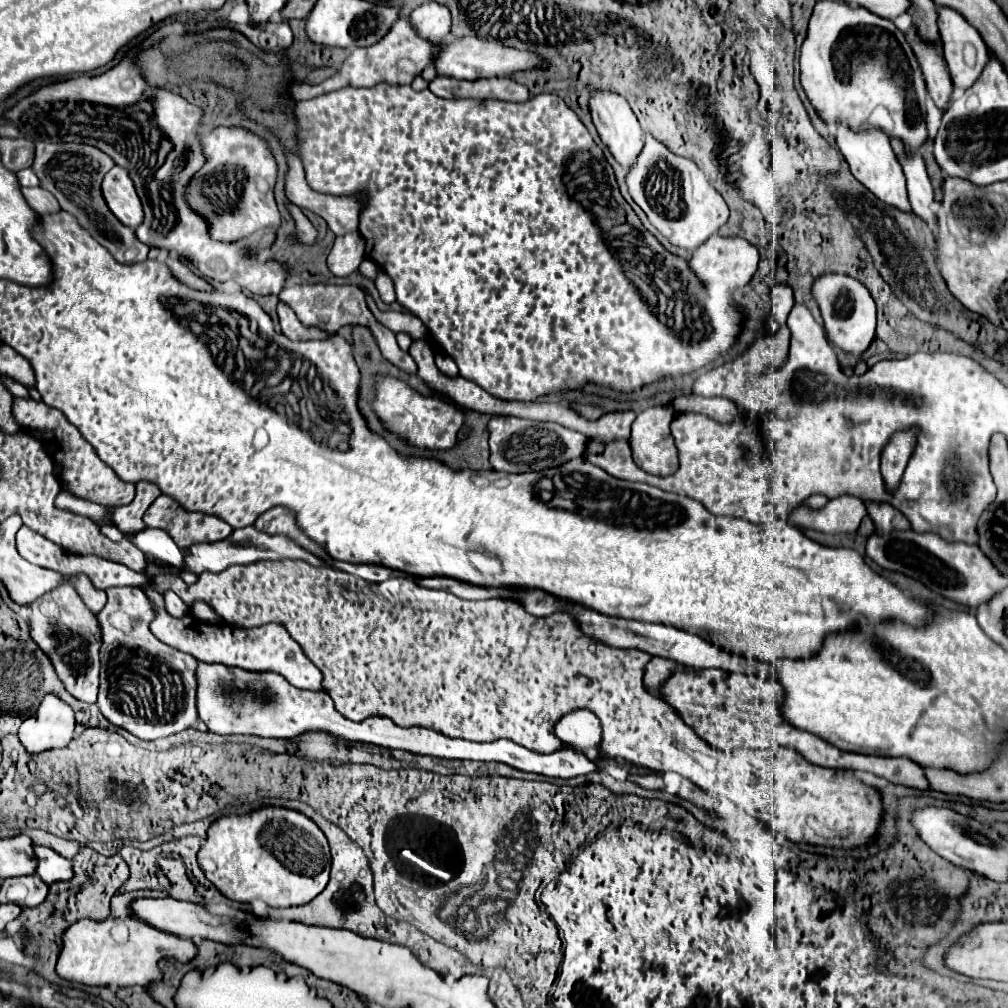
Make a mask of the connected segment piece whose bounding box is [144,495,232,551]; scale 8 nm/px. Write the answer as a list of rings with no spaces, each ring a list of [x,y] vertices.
[[[160,495],[146,509],[144,523],[148,527],[168,529],[168,535],[182,551],[194,543],[220,541],[232,533],[232,527],[224,519],[198,511],[186,511],[168,495]]]

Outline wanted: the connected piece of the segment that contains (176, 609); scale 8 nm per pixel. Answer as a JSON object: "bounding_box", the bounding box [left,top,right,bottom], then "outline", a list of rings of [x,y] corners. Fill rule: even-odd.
{"bounding_box":[164,591,188,615],"outline":[[[164,591],[164,601],[166,601],[166,609],[172,615],[182,615],[188,611],[188,607],[178,599],[178,595],[174,591]]]}

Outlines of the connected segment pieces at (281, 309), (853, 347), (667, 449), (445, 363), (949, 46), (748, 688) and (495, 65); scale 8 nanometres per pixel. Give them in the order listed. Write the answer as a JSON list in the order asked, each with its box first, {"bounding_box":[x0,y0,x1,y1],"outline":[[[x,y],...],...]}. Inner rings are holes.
[{"bounding_box":[278,301,334,341],"outline":[[[282,301],[278,303],[278,317],[280,317],[282,333],[288,339],[292,339],[292,341],[298,341],[298,339],[328,339],[328,337],[334,337],[334,333],[326,333],[324,329],[302,325],[302,321],[296,317],[296,313],[292,311],[292,307],[288,307]]]},{"bounding_box":[812,273,876,355],"outline":[[[842,273],[822,275],[812,289],[822,311],[828,341],[850,355],[862,355],[870,347],[876,329],[876,305],[868,289]]]},{"bounding_box":[632,403,678,475],"outline":[[[672,403],[668,405],[654,405],[648,407],[646,411],[642,411],[636,421],[632,423],[632,453],[634,453],[634,461],[648,473],[652,475],[672,475],[678,469],[678,453],[674,447],[674,437],[670,433],[670,423],[674,419],[674,407]]]},{"bounding_box":[436,353,458,377],"outline":[[[438,353],[438,355],[436,355],[436,367],[438,367],[438,371],[440,371],[442,375],[446,375],[446,377],[458,377],[458,367],[456,367],[456,363],[452,361],[452,357],[446,355],[446,353]]]},{"bounding_box":[936,5,988,89],"outline":[[[936,5],[936,13],[938,13],[940,39],[944,43],[944,59],[948,63],[948,71],[954,81],[954,87],[968,89],[968,85],[972,85],[980,75],[980,69],[984,69],[984,61],[988,61],[988,47],[982,41],[980,33],[956,9]]]},{"bounding_box":[660,667,928,789],"outline":[[[688,667],[688,671],[672,673],[660,685],[660,695],[666,703],[670,703],[680,713],[684,723],[688,723],[698,733],[698,737],[702,737],[708,745],[716,749],[730,751],[730,749],[740,749],[740,747],[748,747],[748,749],[792,747],[812,765],[832,767],[832,769],[860,769],[860,771],[868,771],[878,777],[884,777],[890,783],[900,783],[900,785],[916,787],[916,789],[928,787],[922,767],[914,763],[912,759],[848,753],[848,751],[836,749],[834,745],[826,743],[824,739],[812,733],[806,733],[806,731],[800,731],[788,725],[778,713],[784,693],[776,681],[762,681],[760,677],[752,681],[752,675],[724,673],[722,669]],[[752,705],[760,709],[760,717],[752,717]]]},{"bounding_box":[434,37,544,79],"outline":[[[460,37],[456,41],[442,41],[440,51],[434,59],[438,75],[454,77],[454,79],[480,79],[480,77],[494,77],[494,75],[510,75],[518,69],[530,69],[536,65],[544,65],[534,53],[524,53],[518,49],[510,49],[504,45],[496,45],[490,41],[480,41],[476,37]]]}]

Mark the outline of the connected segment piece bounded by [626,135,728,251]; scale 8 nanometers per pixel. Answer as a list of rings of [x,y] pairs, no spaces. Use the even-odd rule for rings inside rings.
[[[644,135],[644,149],[638,157],[638,165],[628,171],[626,183],[632,199],[646,213],[650,223],[664,237],[668,237],[672,245],[686,251],[694,251],[708,237],[716,235],[728,219],[728,207],[724,199],[704,177],[704,173],[690,159],[670,153],[654,137]]]

